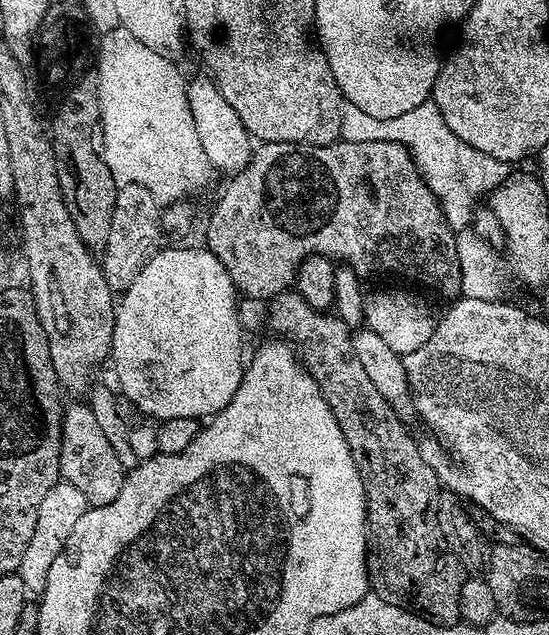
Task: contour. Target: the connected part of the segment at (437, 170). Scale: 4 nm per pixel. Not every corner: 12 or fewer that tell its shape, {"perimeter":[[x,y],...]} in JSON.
{"perimeter":[[430,99],[395,119],[345,103],[339,140],[405,145],[467,223],[514,172],[462,143]]}

